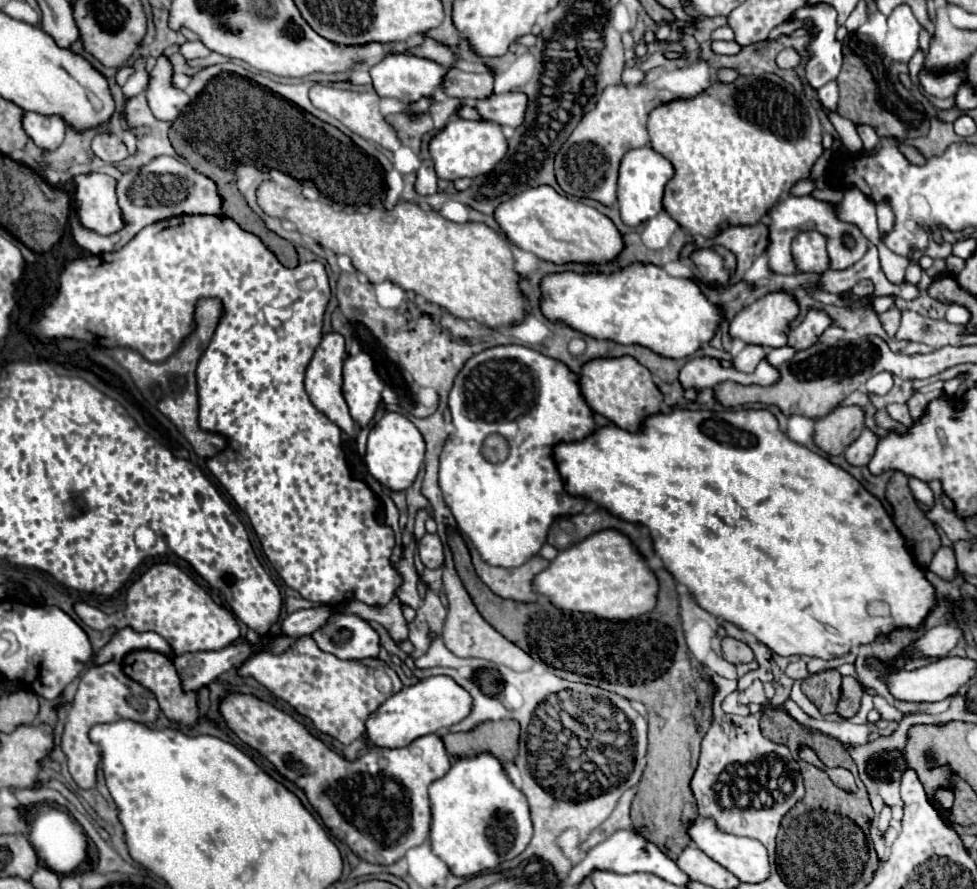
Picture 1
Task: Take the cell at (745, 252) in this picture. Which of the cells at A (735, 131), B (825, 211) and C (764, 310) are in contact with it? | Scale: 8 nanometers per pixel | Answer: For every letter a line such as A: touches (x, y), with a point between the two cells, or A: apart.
A: touches (734, 225)
B: touches (768, 238)
C: apart

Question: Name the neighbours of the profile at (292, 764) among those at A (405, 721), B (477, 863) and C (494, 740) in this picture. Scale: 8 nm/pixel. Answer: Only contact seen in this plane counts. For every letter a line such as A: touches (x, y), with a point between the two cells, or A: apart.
A: touches (403, 746)
B: touches (429, 800)
C: touches (444, 746)

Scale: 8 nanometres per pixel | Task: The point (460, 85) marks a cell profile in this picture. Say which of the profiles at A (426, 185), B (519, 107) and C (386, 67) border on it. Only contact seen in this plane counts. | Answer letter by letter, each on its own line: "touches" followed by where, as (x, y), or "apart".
A: apart
B: touches (482, 98)
C: touches (442, 78)

